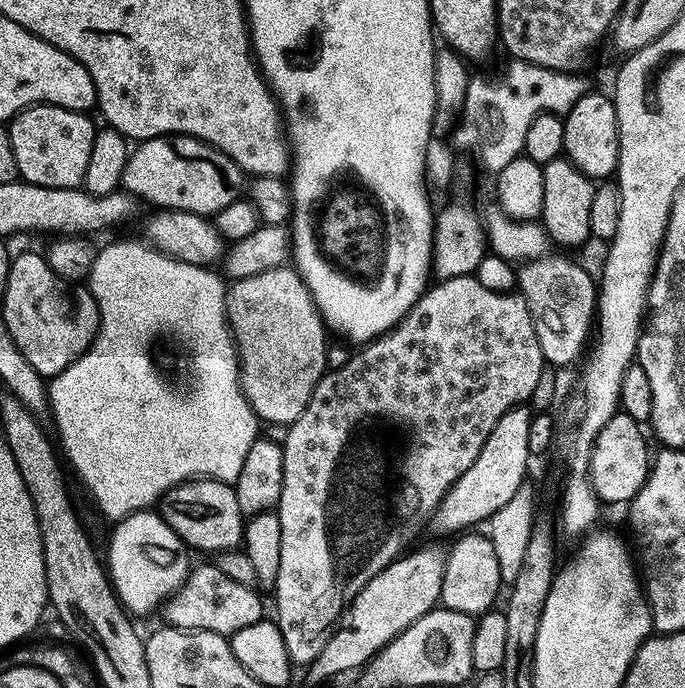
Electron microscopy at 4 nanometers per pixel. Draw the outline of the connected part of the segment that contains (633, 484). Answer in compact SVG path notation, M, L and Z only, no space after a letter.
M623 410L615 412L610 422L602 426L588 459L588 480L596 497L605 505L627 505L636 497L638 490L642 490L650 467L650 452L648 456L648 440L644 431L640 423Z

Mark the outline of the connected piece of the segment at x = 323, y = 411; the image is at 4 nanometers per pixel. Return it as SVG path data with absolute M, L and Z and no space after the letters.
M475 275L433 283L420 301L396 323L396 327L375 340L369 340L356 352L353 351L341 368L325 371L324 376L316 383L306 410L302 410L302 414L293 424L287 425L285 432L288 433L282 439L284 461L282 494L278 505L282 550L278 554L278 578L274 589L274 623L280 627L288 659L293 665L309 666L316 661L318 654L326 646L330 629L348 611L349 604L360 593L362 586L366 586L366 582L370 582L374 574L378 574L411 545L408 543L411 542L412 535L431 520L433 510L442 502L450 486L454 486L454 482L458 482L458 478L462 478L462 474L470 470L474 458L478 458L478 450L482 450L482 442L486 442L486 438L490 438L490 430L498 426L498 418L502 418L502 414L510 409L531 401L545 371L546 361L538 346L538 334L534 330L532 315L524 297L510 292L486 290L486 286L482 286L482 282L478 282Z

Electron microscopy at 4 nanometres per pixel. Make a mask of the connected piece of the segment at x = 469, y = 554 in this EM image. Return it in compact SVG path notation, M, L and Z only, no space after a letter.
M468 530L457 535L451 541L452 549L447 549L444 557L444 573L442 574L442 590L440 604L443 607L461 612L473 618L479 618L493 607L492 604L502 592L502 581L499 574L498 561L487 535L480 536L476 530Z

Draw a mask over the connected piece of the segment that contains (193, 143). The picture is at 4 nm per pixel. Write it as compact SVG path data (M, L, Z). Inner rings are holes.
M173 134L170 136L155 136L149 140L139 141L139 143L129 151L126 170L124 171L124 178L122 181L122 188L123 191L132 193L132 195L141 202L147 202L147 200L149 200L150 203L157 204L155 206L157 209L171 210L177 208L183 212L193 212L194 214L198 214L205 218L212 218L215 217L217 212L226 210L226 208L234 203L235 200L241 199L242 192L240 192L240 187L243 186L244 180L246 184L246 174L244 171L242 171L242 169L240 169L240 167L238 167L229 156L222 154L217 148L215 148L213 144L207 144L204 140L199 140L193 136L177 136Z

